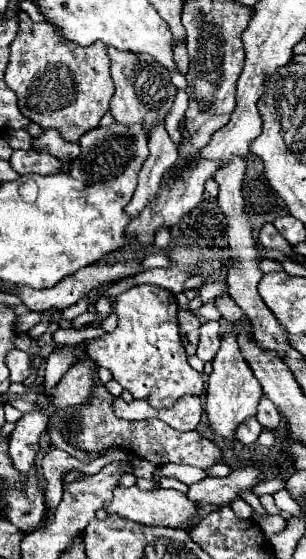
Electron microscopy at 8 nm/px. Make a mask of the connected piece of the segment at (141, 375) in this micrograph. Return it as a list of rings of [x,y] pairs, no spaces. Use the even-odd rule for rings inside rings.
[[[133,286],[125,292],[121,292],[115,298],[113,310],[119,316],[119,324],[111,334],[105,334],[103,338],[95,338],[87,342],[87,356],[93,358],[101,368],[111,370],[113,378],[132,394],[134,399],[145,399],[153,408],[169,408],[173,406],[181,396],[201,396],[203,394],[203,376],[195,372],[189,362],[185,348],[181,344],[179,336],[179,320],[177,320],[177,300],[175,296],[157,286]]]

